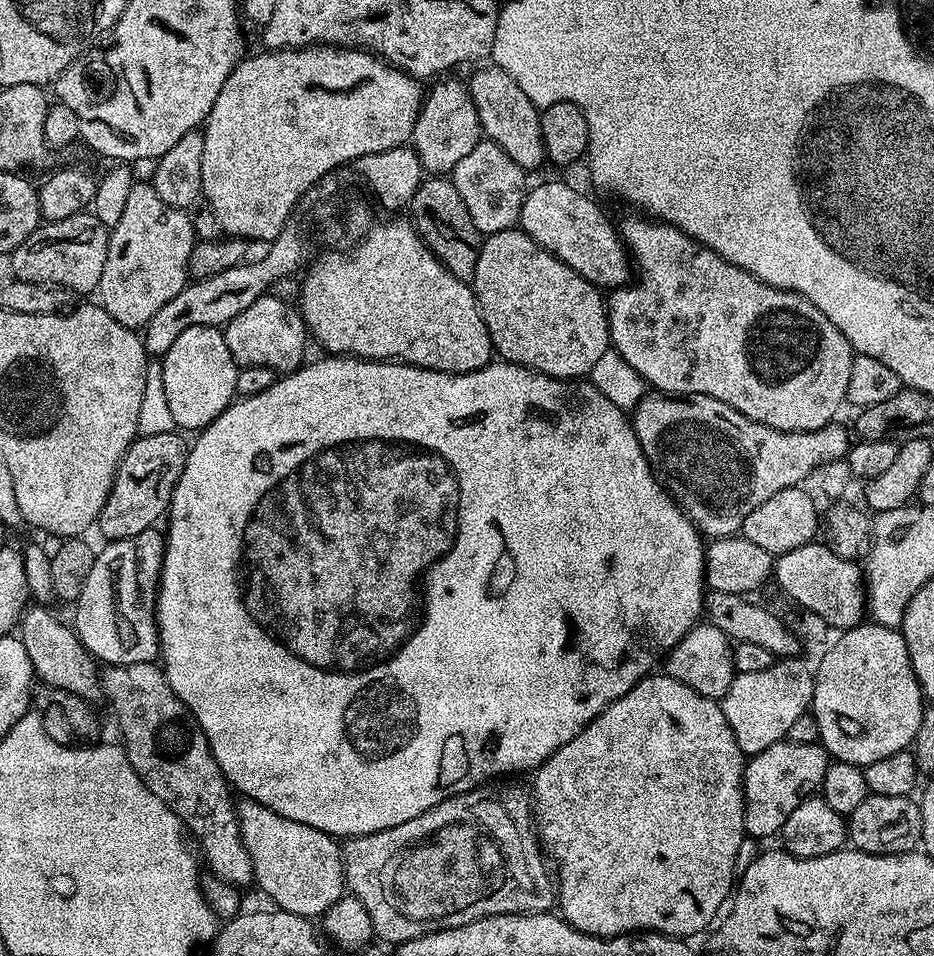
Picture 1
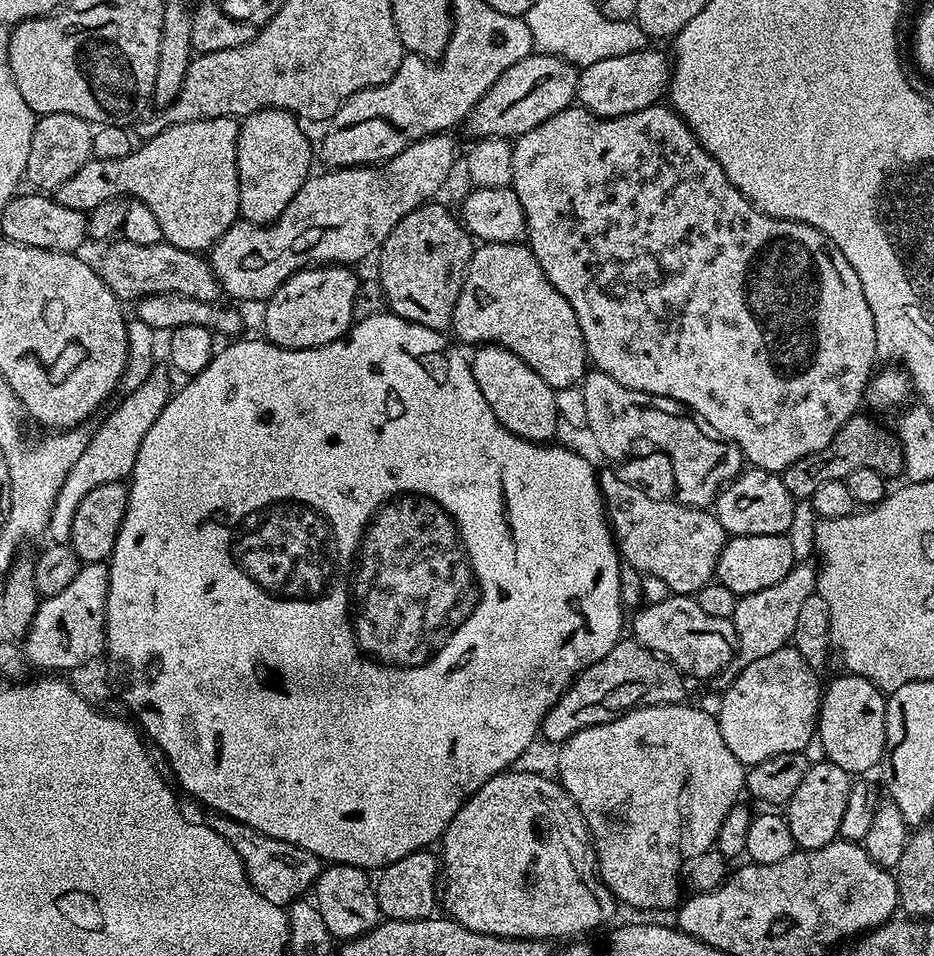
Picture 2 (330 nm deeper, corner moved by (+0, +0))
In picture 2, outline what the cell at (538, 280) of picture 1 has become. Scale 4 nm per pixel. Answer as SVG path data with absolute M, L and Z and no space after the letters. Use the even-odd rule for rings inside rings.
M481 243L472 253L472 261L464 279L458 302L454 306L451 331L461 345L483 346L497 344L522 358L538 378L542 378L554 390L574 388L583 381L590 368L588 351L582 338L582 326L574 314L574 306L558 294L558 290L546 278L538 258L534 258L527 243L486 244Z

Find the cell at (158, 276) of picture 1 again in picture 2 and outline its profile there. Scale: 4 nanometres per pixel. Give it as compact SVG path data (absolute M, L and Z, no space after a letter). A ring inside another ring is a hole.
M433 134L422 137L418 142L414 142L410 146L406 146L406 150L402 150L397 156L392 157L383 166L361 166L358 168L337 168L335 170L320 170L315 174L309 175L305 184L300 187L298 194L294 194L294 198L290 198L290 206L286 206L286 210L282 210L282 214L274 224L252 224L249 220L237 219L236 223L230 226L230 230L226 230L226 234L222 234L222 238L218 238L218 242L210 250L210 263L212 272L216 276L216 281L220 283L220 291L225 297L233 296L236 300L260 300L267 301L269 296L273 296L278 290L278 286L282 286L282 282L286 282L286 278L290 278L295 272L300 272L304 268L313 266L356 266L359 260L364 260L367 256L375 257L379 253L380 248L386 242L386 238L390 238L390 230L394 230L394 226L398 226L398 222L402 222L402 218L406 214L410 214L415 208L421 204L427 204L433 199L432 196L448 179L452 176L452 171L456 168L456 159L461 159L462 148L456 145L456 140L452 134Z

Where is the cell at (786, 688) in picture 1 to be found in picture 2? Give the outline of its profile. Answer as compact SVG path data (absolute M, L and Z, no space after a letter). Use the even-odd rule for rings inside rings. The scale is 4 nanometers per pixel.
M789 646L774 650L774 654L766 654L766 658L758 658L758 662L750 662L750 666L746 666L746 670L739 672L723 689L724 697L718 711L722 738L726 738L726 746L730 746L734 758L738 758L741 764L751 766L774 754L804 752L811 740L813 743L818 732L822 680L820 684L812 668L815 667L799 650Z

